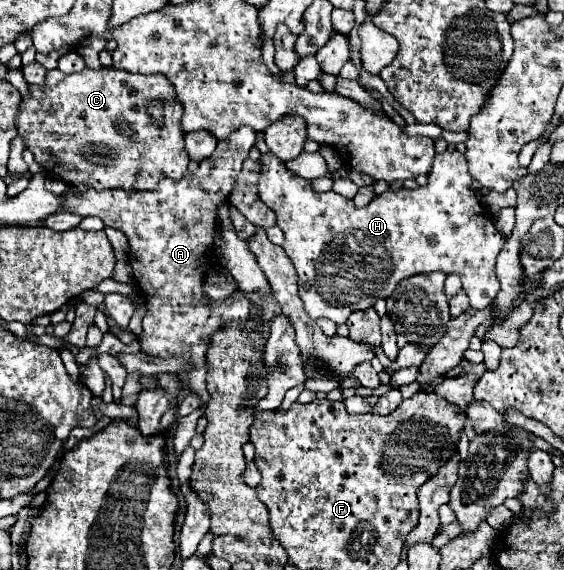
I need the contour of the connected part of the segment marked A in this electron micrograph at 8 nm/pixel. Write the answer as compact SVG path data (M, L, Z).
M241 127L229 139L219 141L215 153L209 159L205 159L195 173L185 173L185 177L181 181L163 179L157 185L157 189L153 189L153 191L127 193L121 189L103 189L103 191L89 189L81 195L65 193L65 211L77 213L81 217L87 217L87 215L101 217L105 225L117 227L127 235L129 247L131 247L129 263L133 267L133 279L137 281L137 285L145 297L145 307L147 307L147 313L143 317L143 335L141 335L141 345L143 345L145 353L157 355L157 357L179 357L191 365L191 371L185 371L187 387L189 387L189 393L197 395L203 401L203 405L201 405L201 409L195 409L191 415L177 419L177 429L175 429L175 439L173 439L177 459L181 457L183 449L189 445L191 437L195 435L197 419L203 415L203 411L209 403L209 393L205 389L205 375L207 375L207 349L211 343L211 335L221 331L225 327L225 323L245 325L249 321L251 309L253 309L249 293L245 293L241 289L235 289L227 299L221 299L221 301L213 301L203 293L207 275L209 275L211 267L215 267L215 261L217 261L217 257L213 253L215 251L215 231L217 231L217 207L223 201L227 201L227 197L235 185L235 179L243 167L243 161L247 159L253 145L255 145L255 131L251 127Z

